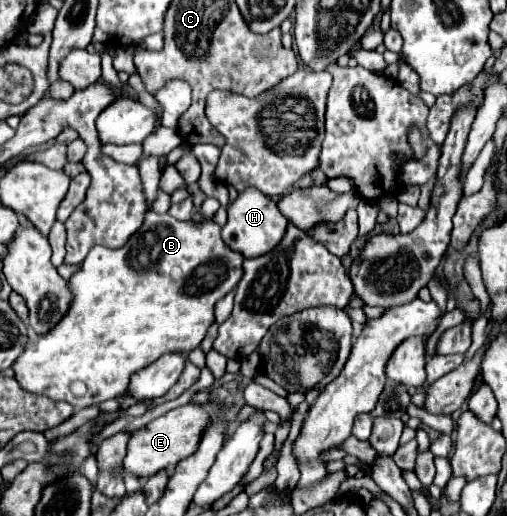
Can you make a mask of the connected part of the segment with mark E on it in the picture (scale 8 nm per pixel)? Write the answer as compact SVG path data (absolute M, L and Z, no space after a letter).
M188 403L184 407L172 409L166 415L150 421L146 427L132 431L126 457L122 459L124 473L132 473L138 479L148 479L160 469L174 467L180 459L196 451L196 443L200 443L200 435L204 431L204 425L208 423L210 423L210 415L200 405Z

